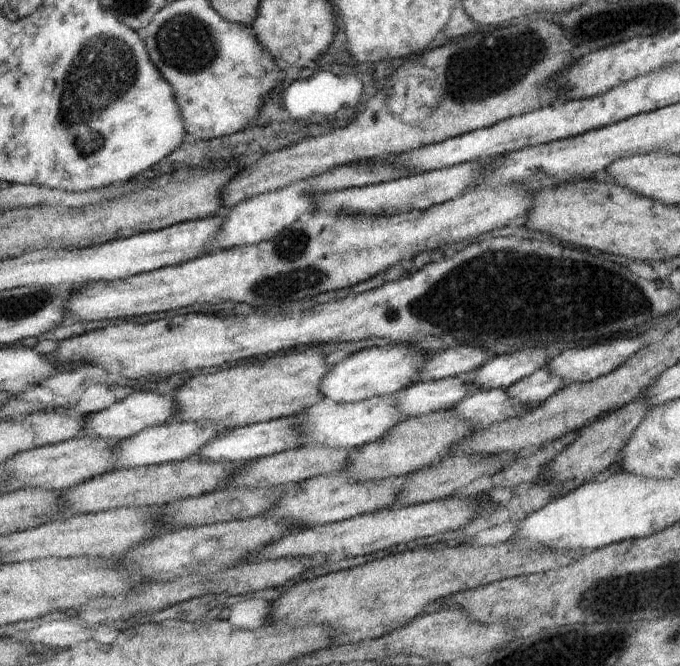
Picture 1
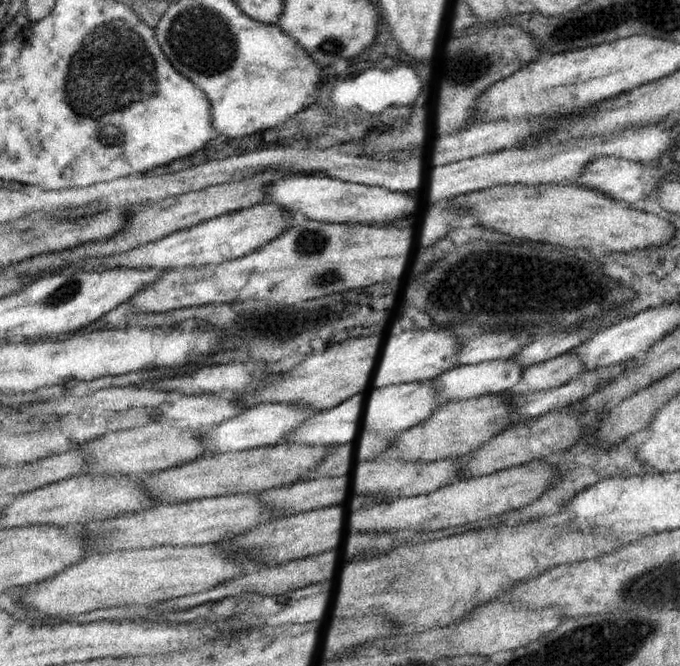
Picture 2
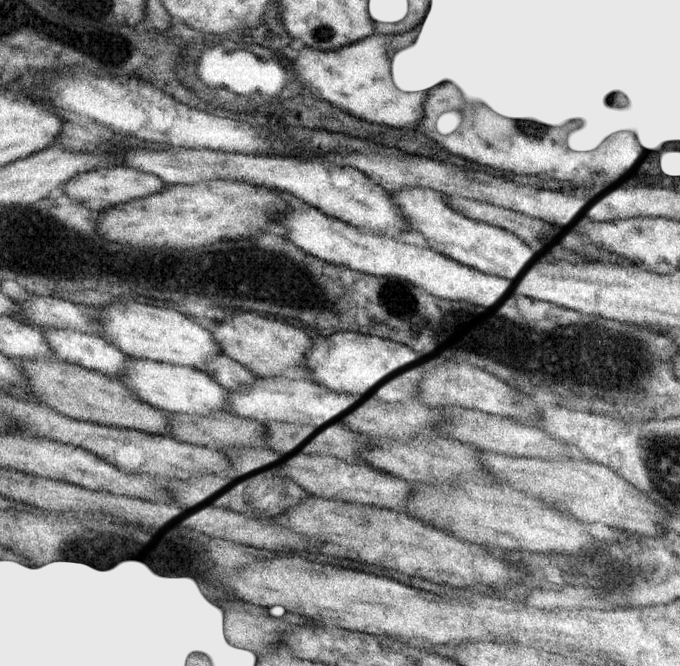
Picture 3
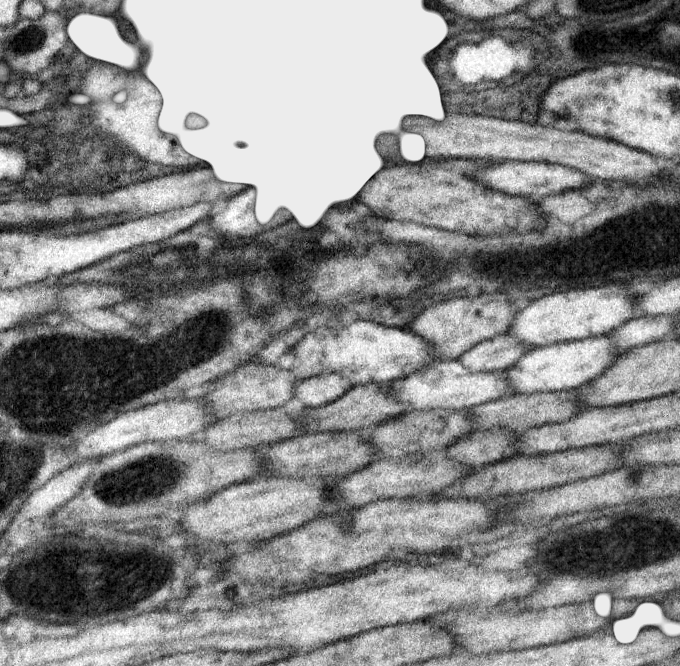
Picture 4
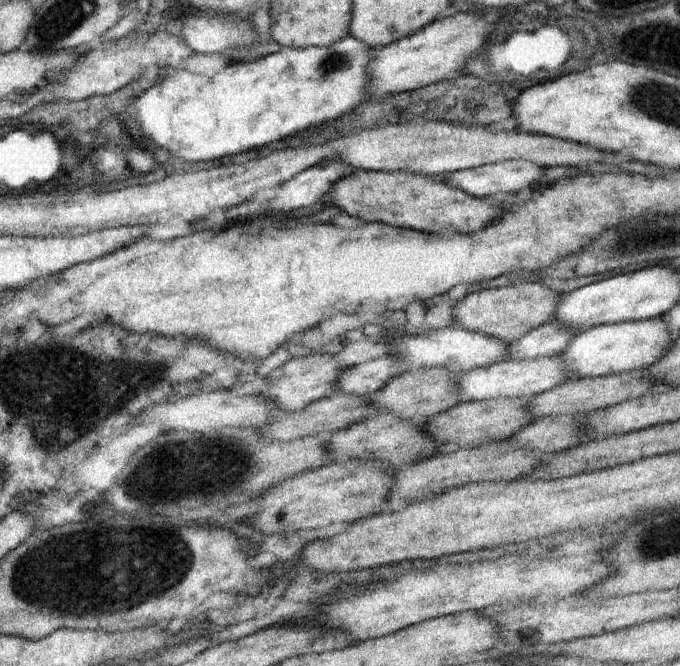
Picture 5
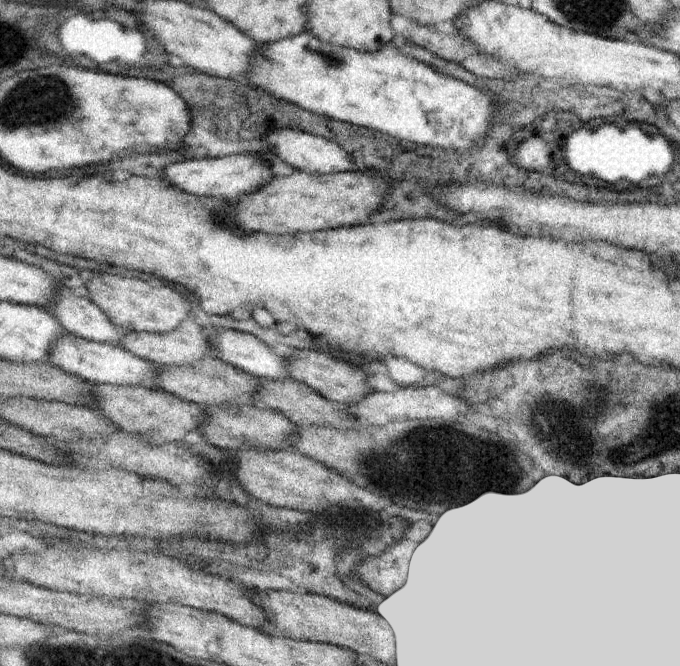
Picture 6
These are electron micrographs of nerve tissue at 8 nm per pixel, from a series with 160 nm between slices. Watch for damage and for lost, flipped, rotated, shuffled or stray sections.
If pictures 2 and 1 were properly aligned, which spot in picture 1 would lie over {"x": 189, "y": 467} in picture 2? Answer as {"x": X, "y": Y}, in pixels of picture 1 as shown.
{"x": 178, "y": 465}

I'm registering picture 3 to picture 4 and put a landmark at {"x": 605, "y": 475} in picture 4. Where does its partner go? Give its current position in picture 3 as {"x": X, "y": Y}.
{"x": 81, "y": 483}

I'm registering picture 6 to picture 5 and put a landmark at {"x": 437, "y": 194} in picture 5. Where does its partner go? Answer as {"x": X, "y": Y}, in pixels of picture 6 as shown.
{"x": 242, "y": 194}

